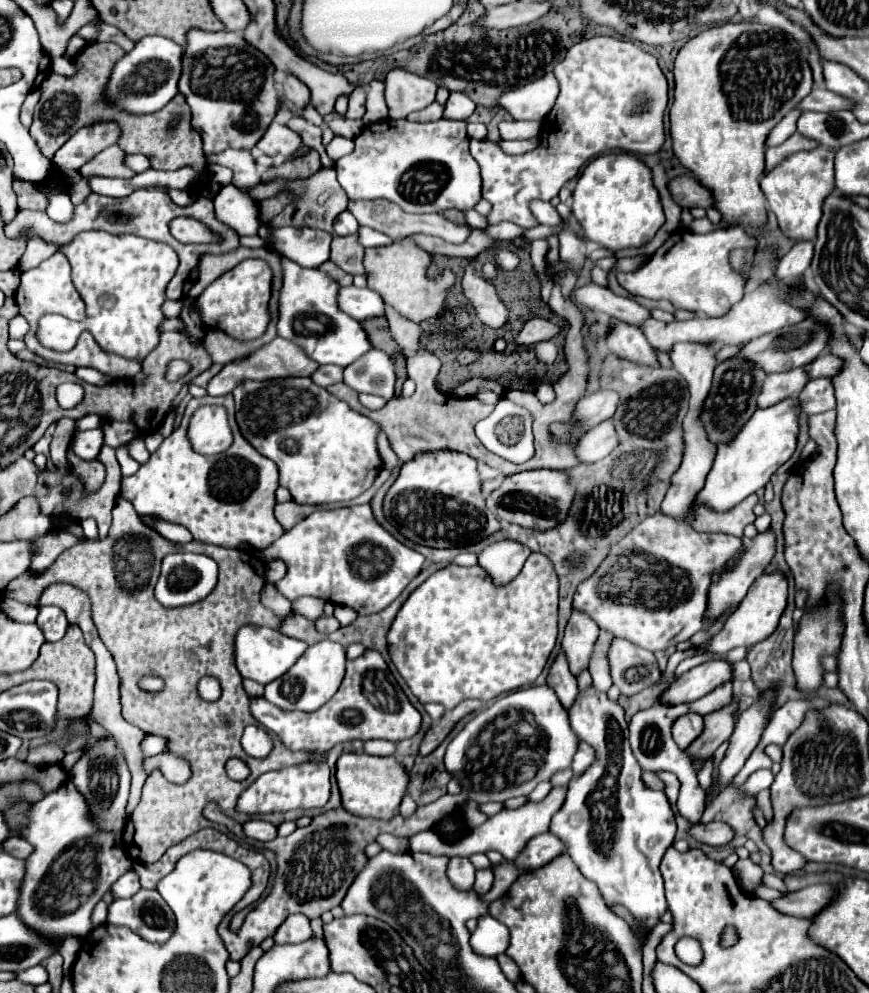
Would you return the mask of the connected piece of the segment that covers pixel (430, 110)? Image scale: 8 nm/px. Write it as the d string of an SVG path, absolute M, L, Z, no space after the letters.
M432 102L428 108L424 108L420 112L408 114L408 120L414 120L414 122L430 122L430 120L440 120L442 114L444 114L444 106L438 104L438 102Z

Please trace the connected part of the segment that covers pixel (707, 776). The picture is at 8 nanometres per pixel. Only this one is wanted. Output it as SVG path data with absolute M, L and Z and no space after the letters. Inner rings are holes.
M709 758L697 772L697 779L703 790L706 790L712 783L713 768L713 759Z

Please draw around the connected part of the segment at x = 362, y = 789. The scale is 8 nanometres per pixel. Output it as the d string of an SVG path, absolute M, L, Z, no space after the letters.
M364 752L342 754L336 762L336 768L338 768L336 780L342 794L342 806L348 812L356 816L368 816L368 818L380 818L380 820L390 820L398 812L400 800L408 788L408 774L394 756L380 758Z

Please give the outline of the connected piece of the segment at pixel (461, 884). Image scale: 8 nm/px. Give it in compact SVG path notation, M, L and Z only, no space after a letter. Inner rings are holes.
M452 858L448 866L448 878L458 890L470 890L474 884L474 866L468 858Z

